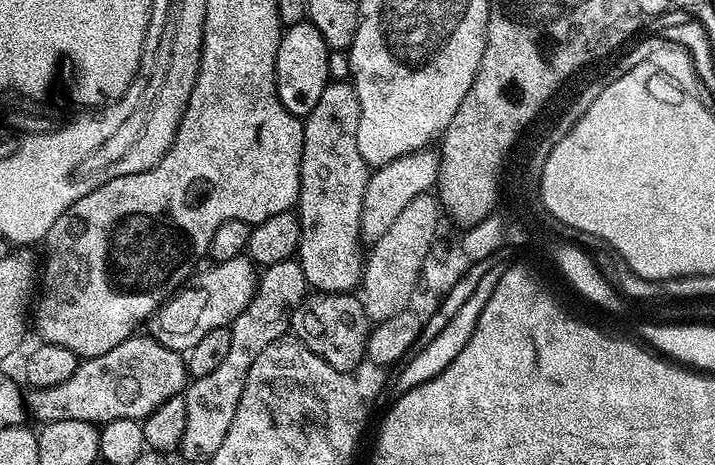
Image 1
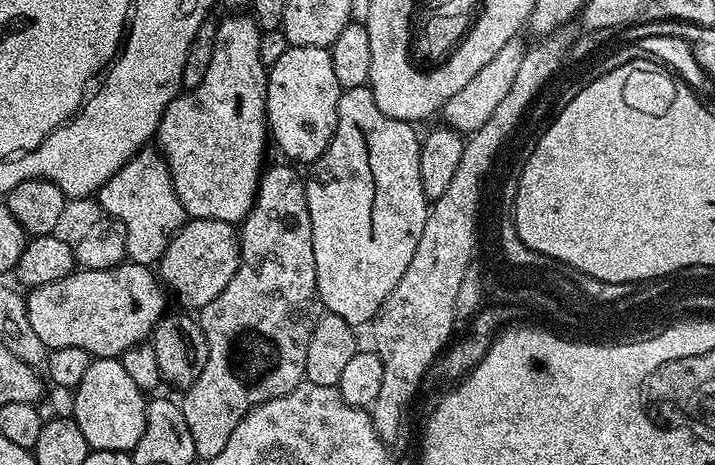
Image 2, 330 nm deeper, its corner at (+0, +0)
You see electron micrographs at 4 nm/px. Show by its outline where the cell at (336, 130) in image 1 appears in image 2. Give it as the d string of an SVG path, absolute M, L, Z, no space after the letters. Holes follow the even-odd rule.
M367 86L345 88L341 91L340 101L338 102L338 122L334 130L334 138L330 138L330 146L326 146L323 154L316 159L315 164L311 165L309 172L312 173L307 173L304 181L306 206L310 206L310 226L312 227L312 241L314 242L316 289L320 295L321 305L331 315L342 318L347 324L353 326L364 323L364 325L367 325L376 319L378 310L382 306L382 302L386 302L390 290L394 290L394 286L398 286L398 282L402 282L402 274L406 274L406 266L410 266L410 258L414 258L414 250L418 250L418 238L422 238L422 226L426 226L430 201L422 190L422 170L420 169L420 145L422 140L421 137L416 137L416 132L412 128L415 127L407 120L390 118L386 114L382 114L382 110L378 110L378 102L374 102L374 94L371 88Z

